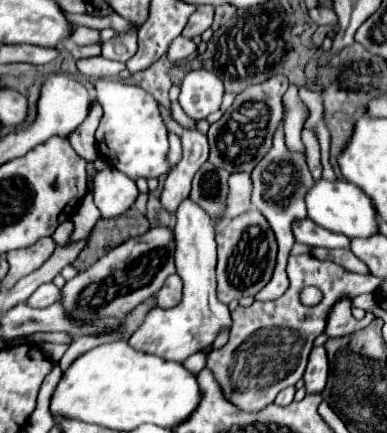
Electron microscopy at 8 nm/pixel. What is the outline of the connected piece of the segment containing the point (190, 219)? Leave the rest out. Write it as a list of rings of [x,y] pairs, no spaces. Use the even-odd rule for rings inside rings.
[[[186,199],[178,207],[176,219],[178,223],[174,229],[174,241],[176,241],[174,261],[176,261],[176,273],[184,281],[182,301],[172,309],[160,309],[160,307],[150,309],[142,327],[128,339],[128,343],[138,351],[182,363],[188,355],[194,355],[210,347],[222,329],[232,327],[232,319],[228,307],[220,303],[216,297],[216,275],[214,275],[216,227],[212,219],[206,215],[204,209],[200,209],[190,199]]]

